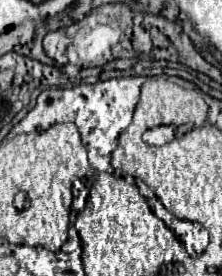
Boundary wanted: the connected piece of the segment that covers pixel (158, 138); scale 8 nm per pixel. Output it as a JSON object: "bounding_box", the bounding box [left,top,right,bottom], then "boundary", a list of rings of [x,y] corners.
{"bounding_box":[143,125,178,146],"boundary":[[[173,125],[154,127],[145,132],[143,141],[154,146],[164,145],[176,138],[177,131],[178,128]]]}

